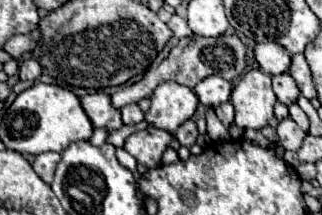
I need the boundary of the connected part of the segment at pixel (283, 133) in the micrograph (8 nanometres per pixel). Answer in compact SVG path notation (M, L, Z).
M284 118L284 120L276 126L276 134L278 134L278 142L282 144L282 148L284 148L284 150L292 150L292 152L300 150L302 140L304 140L304 136L306 136L306 132L302 132L292 118Z

